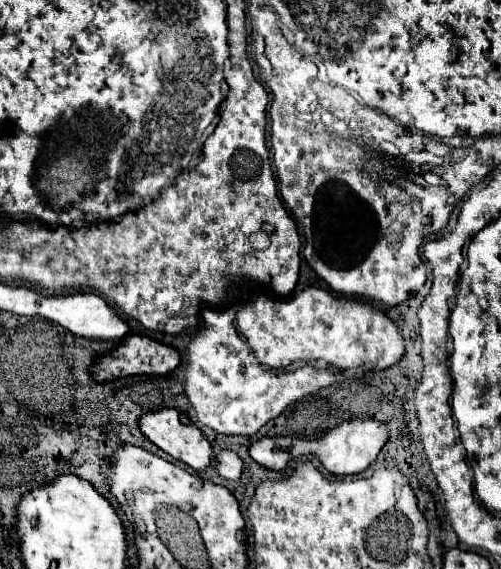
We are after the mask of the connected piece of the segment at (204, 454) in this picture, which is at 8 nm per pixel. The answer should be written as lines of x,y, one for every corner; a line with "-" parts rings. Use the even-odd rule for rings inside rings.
162,408
162,410
156,410
156,412
148,412
138,420
138,426
140,426
140,432
152,444
156,444
160,450
170,454
174,460
180,460
194,470
206,470
210,466
212,446
206,440
206,436
200,432
200,428
184,412
180,412
176,408

